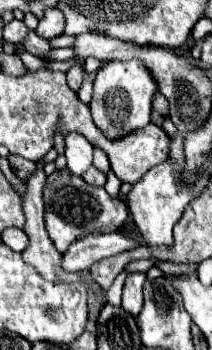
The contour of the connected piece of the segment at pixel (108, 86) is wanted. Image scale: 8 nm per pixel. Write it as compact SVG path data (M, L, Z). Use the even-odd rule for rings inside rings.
M106 62L94 78L94 92L90 100L94 124L108 140L120 140L122 136L144 128L150 124L150 108L156 92L158 86L142 62Z

